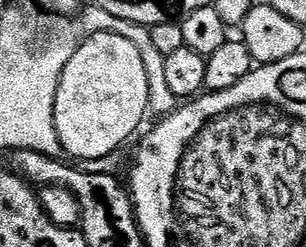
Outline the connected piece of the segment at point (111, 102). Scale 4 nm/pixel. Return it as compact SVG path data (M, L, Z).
M95 32L88 36L70 62L66 62L58 82L54 126L58 130L61 149L69 152L76 162L100 160L110 155L141 131L140 123L150 112L149 94L146 66L142 66L142 54L138 54L134 42L113 32Z

